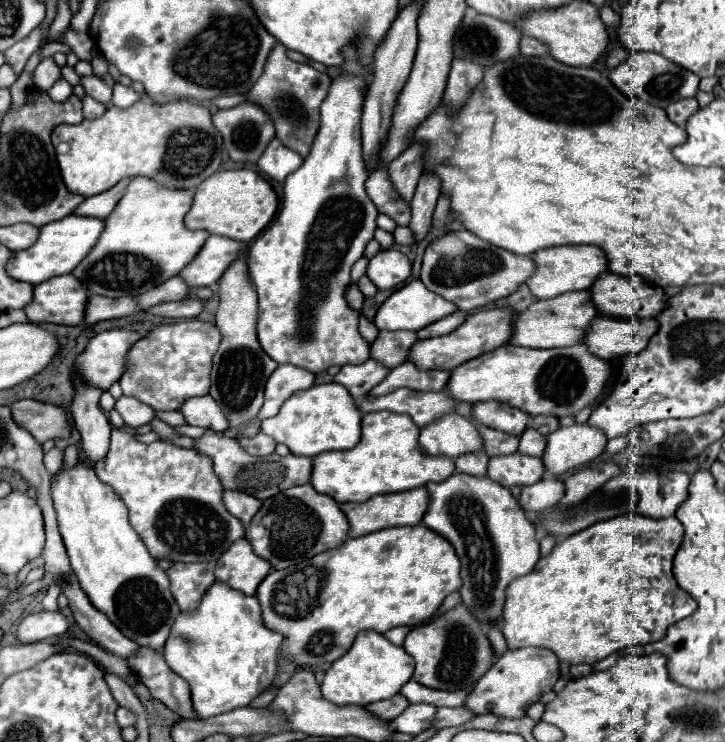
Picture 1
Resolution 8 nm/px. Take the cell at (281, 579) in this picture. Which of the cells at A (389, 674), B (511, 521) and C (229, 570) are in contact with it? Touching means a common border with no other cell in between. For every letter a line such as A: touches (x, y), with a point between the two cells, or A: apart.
A: touches (355, 640)
B: touches (453, 549)
C: touches (261, 581)

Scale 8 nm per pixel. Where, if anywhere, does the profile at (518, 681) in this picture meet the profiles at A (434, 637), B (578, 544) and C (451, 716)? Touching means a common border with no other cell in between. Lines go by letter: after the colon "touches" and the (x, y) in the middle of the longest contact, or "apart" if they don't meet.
A: touches (484, 673)
B: touches (539, 646)
C: touches (470, 710)

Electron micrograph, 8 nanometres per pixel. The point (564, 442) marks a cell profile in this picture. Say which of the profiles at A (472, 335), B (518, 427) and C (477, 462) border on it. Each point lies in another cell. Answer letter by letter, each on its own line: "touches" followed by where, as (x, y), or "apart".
A: apart
B: apart
C: apart

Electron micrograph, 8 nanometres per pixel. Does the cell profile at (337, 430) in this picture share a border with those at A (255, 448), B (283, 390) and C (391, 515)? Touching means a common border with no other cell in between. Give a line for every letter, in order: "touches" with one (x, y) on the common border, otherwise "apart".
A: touches (269, 436)
B: touches (285, 401)
C: apart

